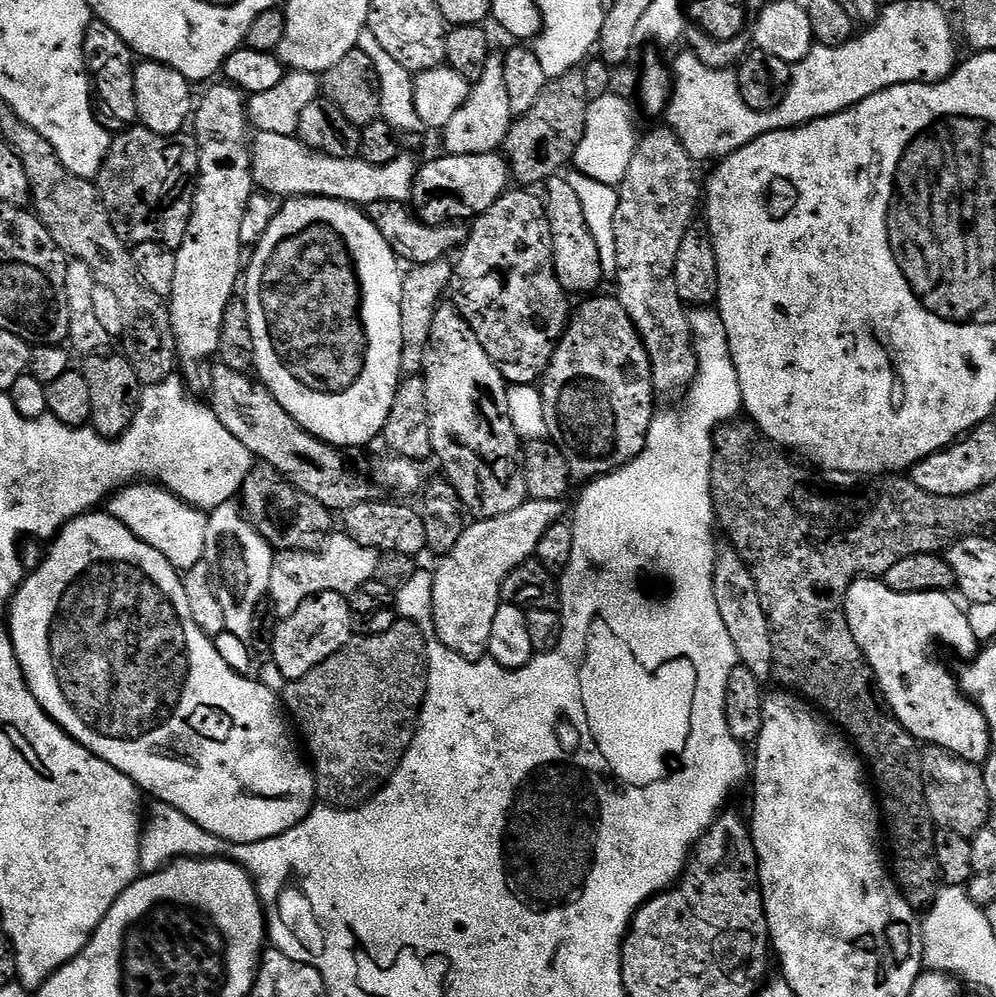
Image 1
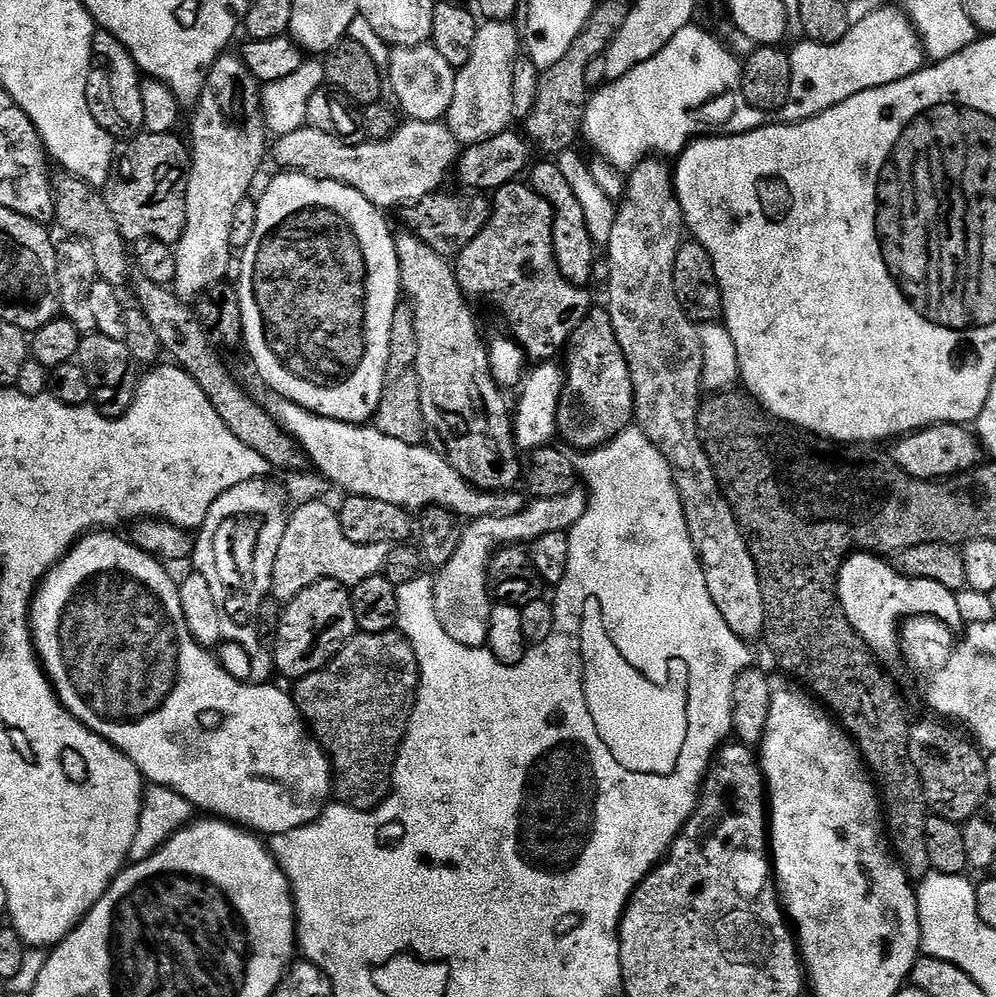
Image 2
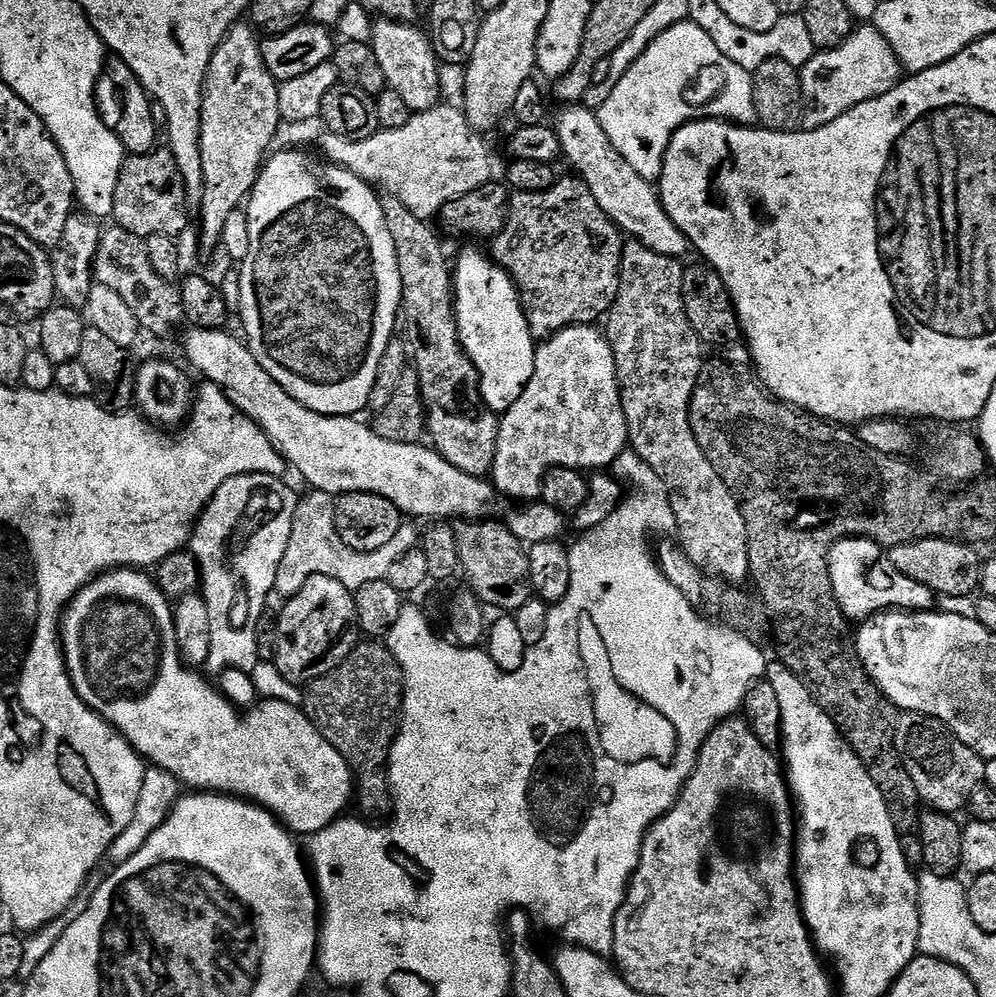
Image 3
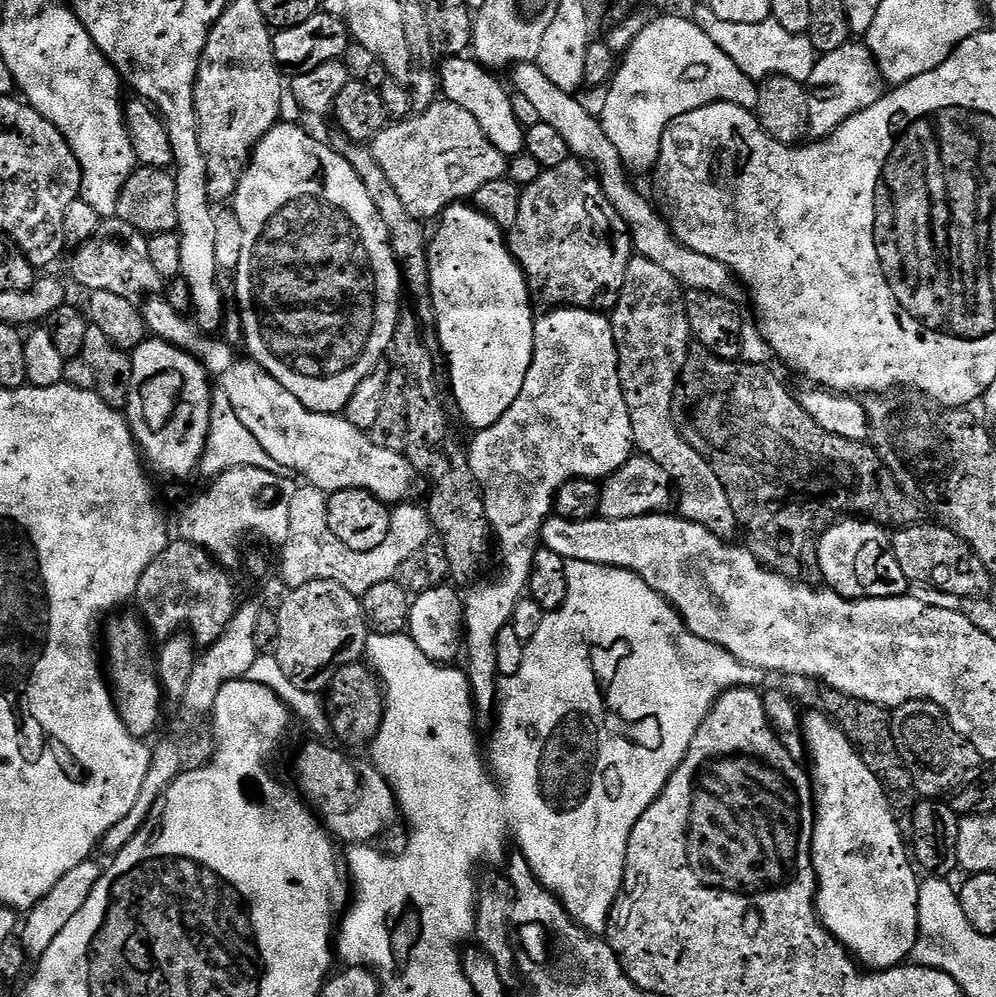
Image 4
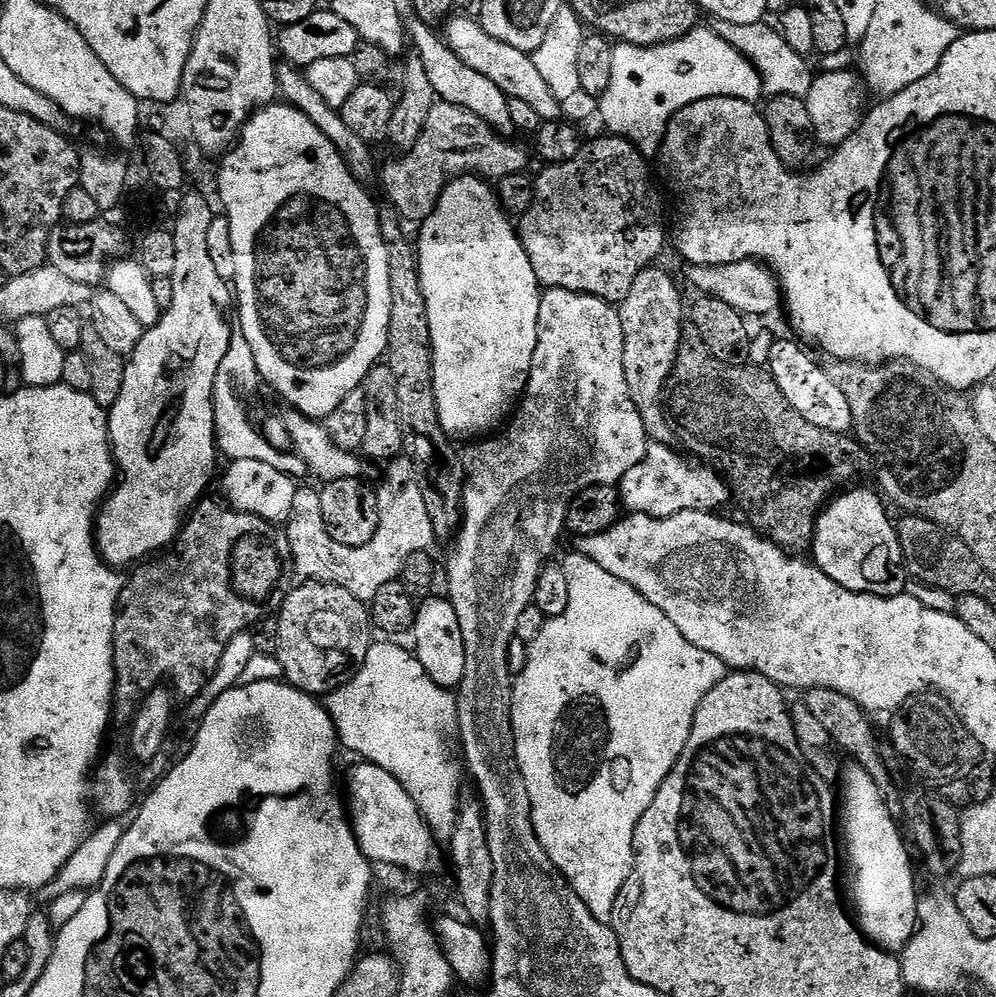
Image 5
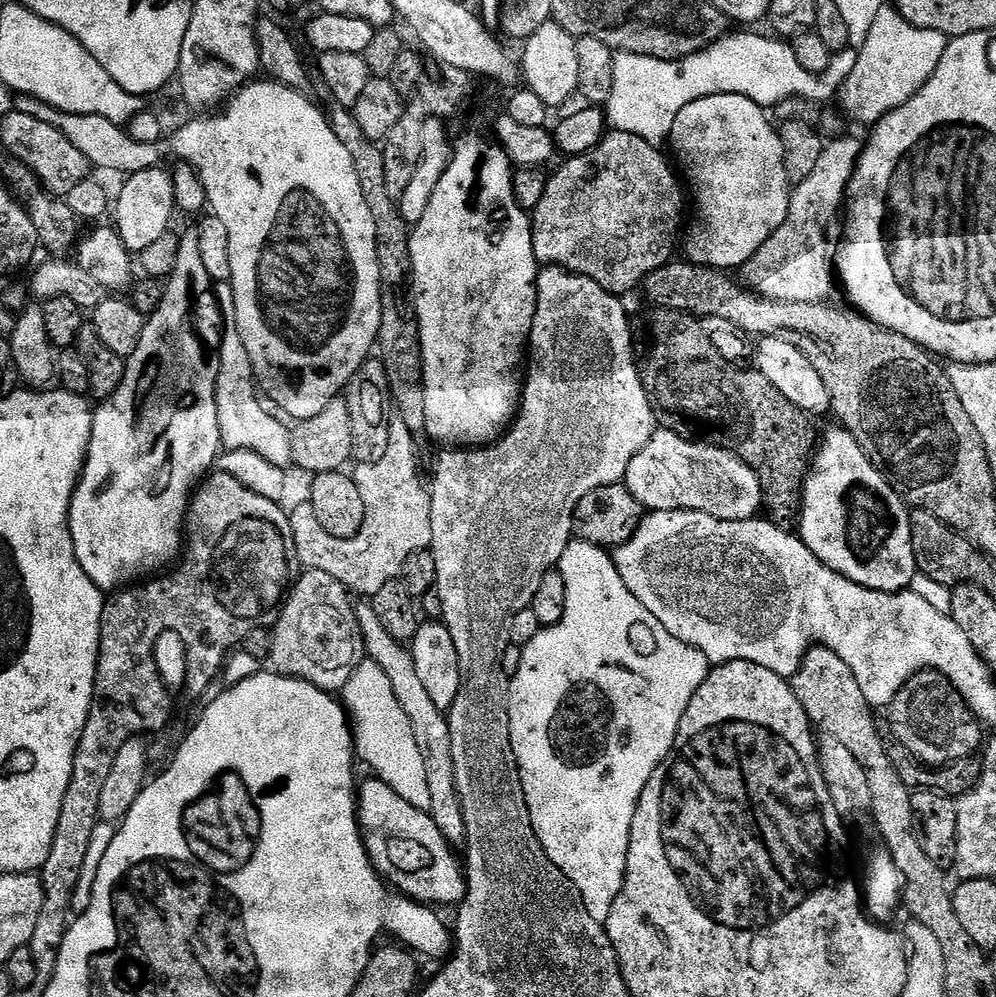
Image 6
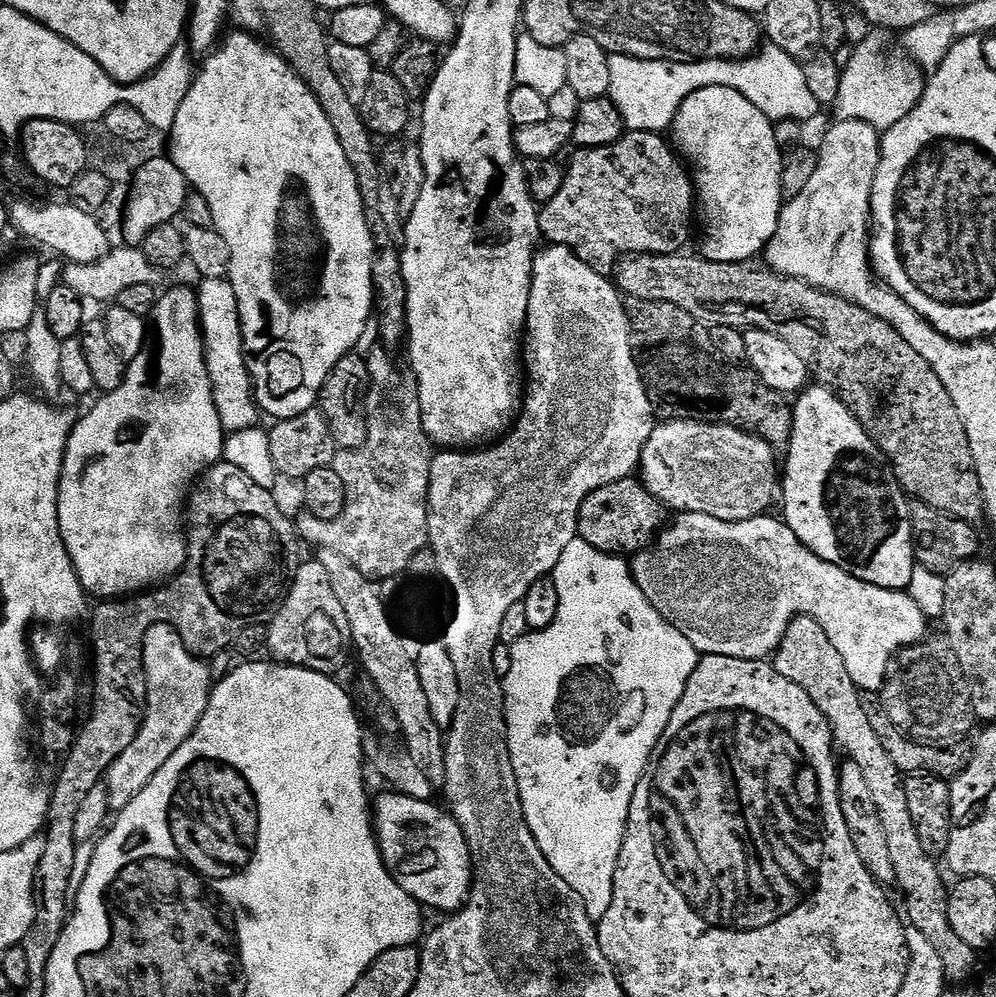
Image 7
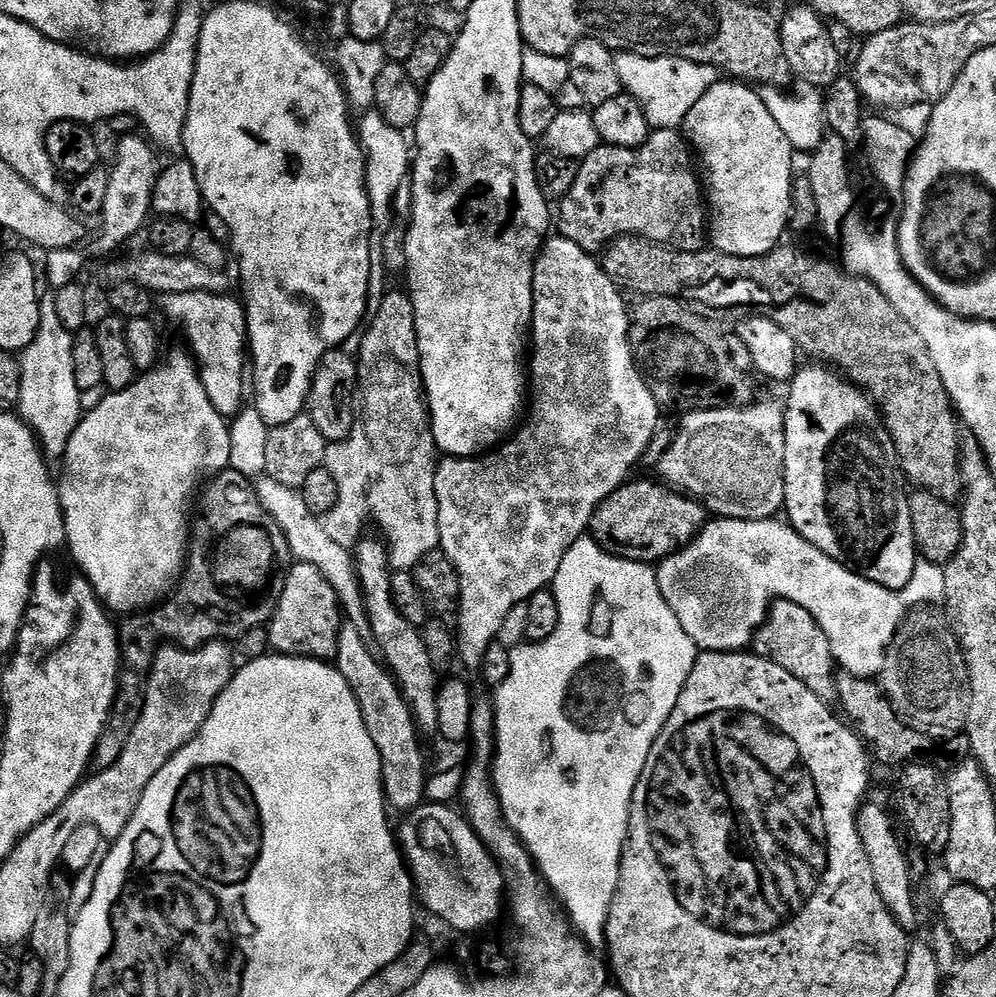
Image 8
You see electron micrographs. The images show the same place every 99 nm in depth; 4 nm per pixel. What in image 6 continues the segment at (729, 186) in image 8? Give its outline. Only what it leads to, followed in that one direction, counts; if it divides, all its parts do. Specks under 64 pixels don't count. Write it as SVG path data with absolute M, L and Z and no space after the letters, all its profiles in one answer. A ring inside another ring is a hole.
M718 94L682 106L678 118L674 118L671 155L674 160L676 155L675 163L690 189L691 203L696 203L692 229L686 232L691 263L721 270L743 269L766 238L782 226L788 213L790 185L778 132L767 114L750 98Z

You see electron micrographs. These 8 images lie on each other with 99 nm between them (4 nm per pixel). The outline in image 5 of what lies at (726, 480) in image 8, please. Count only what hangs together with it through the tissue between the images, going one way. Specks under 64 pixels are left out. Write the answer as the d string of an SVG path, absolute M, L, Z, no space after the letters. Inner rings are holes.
M655 442L649 443L646 454L642 458L642 462L638 462L638 466L630 466L630 470L626 470L626 474L621 478L618 485L620 490L620 503L629 513L638 515L638 516L653 516L654 518L670 518L674 514L682 514L683 512L694 512L697 510L720 510L720 507L724 503L729 503L730 500L730 489L721 473L719 471L713 470L708 466L701 466L699 463L696 464L687 464L678 453L675 452L675 447L666 445L666 444L657 444Z

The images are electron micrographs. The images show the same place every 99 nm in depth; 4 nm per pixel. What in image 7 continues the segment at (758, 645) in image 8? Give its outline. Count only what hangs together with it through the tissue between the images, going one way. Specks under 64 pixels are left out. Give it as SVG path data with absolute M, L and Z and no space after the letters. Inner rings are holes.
M798 616L789 624L780 647L774 653L774 667L778 670L778 674L782 674L782 678L790 678L790 682L794 682L794 686L802 686L802 690L806 690L806 694L810 694L814 706L818 706L818 710L822 710L822 714L828 719L833 741L838 745L839 751L841 753L848 752L844 753L847 759L857 764L861 768L866 782L870 782L870 791L878 806L878 814L882 818L882 827L886 830L886 839L890 845L890 859L894 862L898 888L908 895L904 900L905 906L908 907L907 923L913 928L922 930L922 934L926 934L930 946L934 946L938 958L942 958L945 977L957 976L960 979L957 981L971 981L968 979L971 978L972 971L976 968L977 949L966 946L966 942L962 942L962 938L958 938L957 931L950 924L950 910L948 909L950 888L947 883L944 885L945 873L942 868L942 873L940 873L940 868L936 865L939 863L930 854L926 854L926 850L922 850L922 842L918 839L918 830L914 830L914 818L910 818L910 805L906 800L904 776L898 770L898 766L894 766L890 754L886 754L874 726L870 726L869 709L864 709L865 697L850 678L850 670L846 670L846 662L842 662L842 654L838 654L838 650L834 650L834 642L830 642L830 638L826 638L826 630L822 630L822 626L817 620L809 616Z

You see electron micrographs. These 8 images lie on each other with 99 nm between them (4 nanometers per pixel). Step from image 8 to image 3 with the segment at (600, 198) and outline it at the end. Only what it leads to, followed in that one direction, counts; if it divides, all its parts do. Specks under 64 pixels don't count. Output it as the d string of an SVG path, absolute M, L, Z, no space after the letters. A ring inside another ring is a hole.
M569 174L561 175L549 189L534 193L516 192L513 195L508 221L503 230L493 237L490 255L493 263L503 268L516 283L526 322L533 337L543 342L563 328L575 324L595 325L607 317L618 298L625 243L625 237L606 210L594 202L594 194L590 194L586 182L575 174Z

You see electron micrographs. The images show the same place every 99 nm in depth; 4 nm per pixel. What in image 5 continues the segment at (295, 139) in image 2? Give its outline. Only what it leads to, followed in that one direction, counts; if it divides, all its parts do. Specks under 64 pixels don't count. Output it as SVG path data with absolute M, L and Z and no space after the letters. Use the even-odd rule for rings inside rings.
M438 102L434 110L430 110L430 118L426 118L426 126L413 148L403 153L401 160L396 160L388 169L383 169L382 184L388 191L391 207L400 213L405 221L416 220L422 222L434 210L438 198L444 193L444 187L457 176L475 173L481 178L487 178L492 182L499 182L504 176L518 174L528 167L530 152L527 152L520 144L515 144L514 139L507 135L501 135L491 125L487 124L478 114L463 109L462 106L450 105Z

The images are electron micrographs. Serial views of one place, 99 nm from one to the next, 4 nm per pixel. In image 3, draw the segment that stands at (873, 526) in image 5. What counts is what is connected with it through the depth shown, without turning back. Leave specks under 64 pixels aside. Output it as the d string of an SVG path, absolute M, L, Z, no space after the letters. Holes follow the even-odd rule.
M849 538L840 540L828 555L828 579L830 592L836 595L836 604L855 622L863 622L878 612L889 610L928 610L933 607L934 593L914 582L914 578L906 578L906 574L898 574L888 560L885 549L873 540Z

